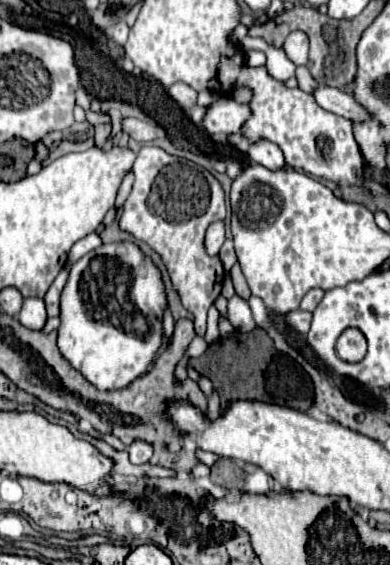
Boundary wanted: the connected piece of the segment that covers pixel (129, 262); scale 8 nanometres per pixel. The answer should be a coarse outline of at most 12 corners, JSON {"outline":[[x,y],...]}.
{"outline":[[134,243],[72,265],[58,347],[94,387],[144,375],[162,275]]}

